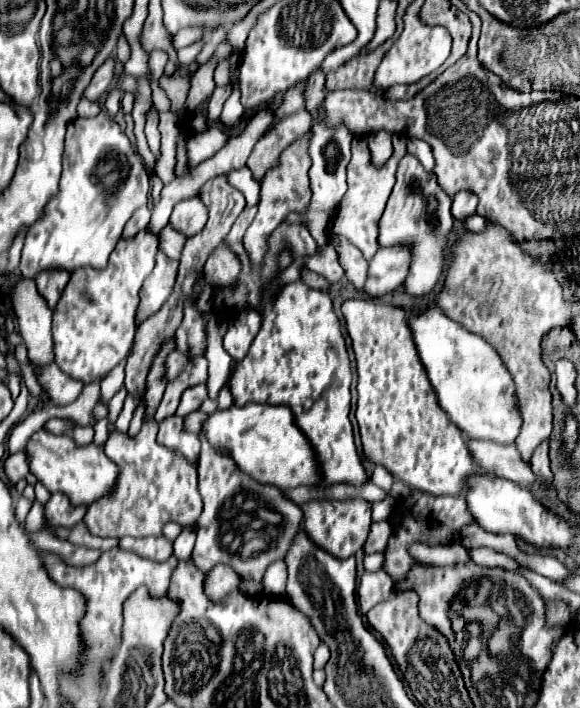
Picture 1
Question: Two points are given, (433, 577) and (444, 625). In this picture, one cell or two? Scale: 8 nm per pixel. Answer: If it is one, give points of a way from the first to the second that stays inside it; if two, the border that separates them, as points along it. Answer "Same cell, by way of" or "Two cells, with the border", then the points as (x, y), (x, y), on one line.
Same cell, by way of (437, 600)

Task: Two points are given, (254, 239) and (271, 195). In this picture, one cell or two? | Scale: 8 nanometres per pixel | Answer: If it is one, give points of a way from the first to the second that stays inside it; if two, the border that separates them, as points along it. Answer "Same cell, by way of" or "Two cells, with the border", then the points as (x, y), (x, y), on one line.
Same cell, by way of (262, 227), (265, 216)

